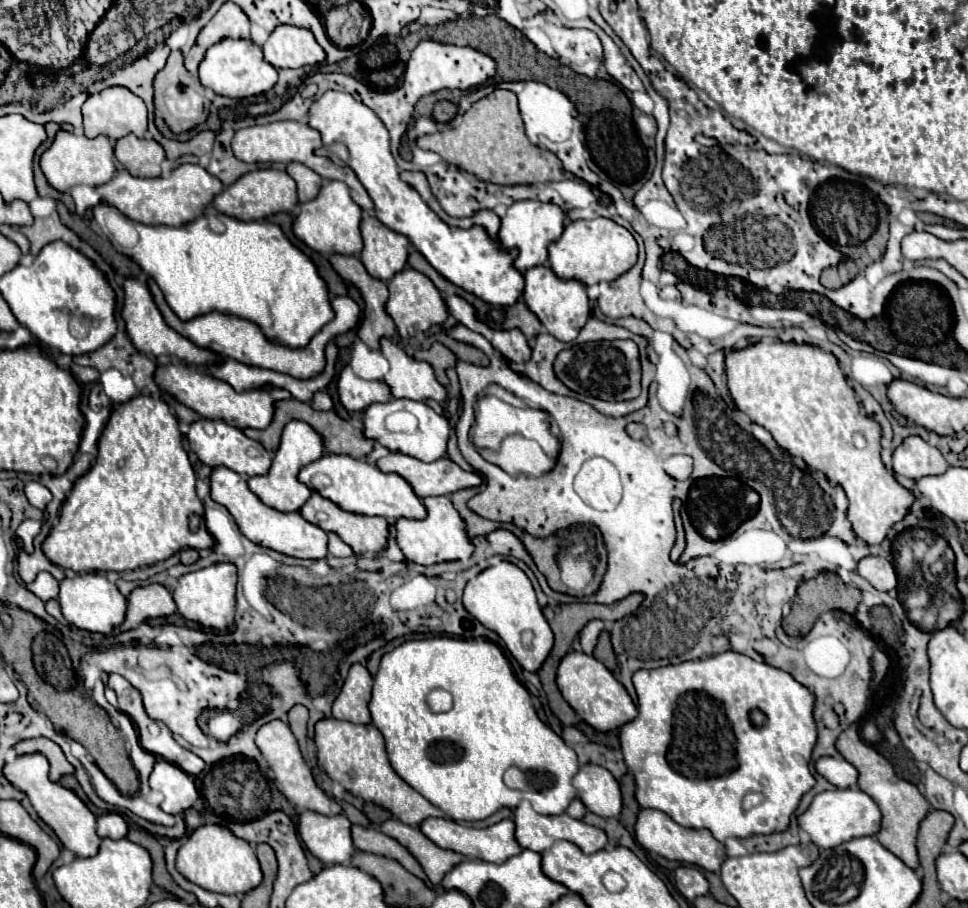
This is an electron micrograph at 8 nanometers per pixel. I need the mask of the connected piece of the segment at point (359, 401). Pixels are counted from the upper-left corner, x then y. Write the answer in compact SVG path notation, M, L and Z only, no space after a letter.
M345 366L341 370L339 380L337 380L337 392L339 392L341 404L351 412L365 410L373 402L391 400L391 392L389 392L387 384L377 382L377 380L373 380L373 382L361 380L353 374L351 366Z

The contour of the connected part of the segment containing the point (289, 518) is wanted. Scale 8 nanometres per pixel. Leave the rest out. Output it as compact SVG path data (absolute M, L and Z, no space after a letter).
M217 466L211 472L211 498L231 512L237 526L251 542L293 558L321 560L327 556L327 534L319 526L307 522L299 512L279 512L275 508L265 506L249 490L247 478L225 466Z

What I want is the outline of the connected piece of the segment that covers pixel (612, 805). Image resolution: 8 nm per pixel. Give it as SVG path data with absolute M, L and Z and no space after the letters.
M585 764L573 778L573 786L585 808L597 816L611 818L621 812L621 790L609 770L597 764Z

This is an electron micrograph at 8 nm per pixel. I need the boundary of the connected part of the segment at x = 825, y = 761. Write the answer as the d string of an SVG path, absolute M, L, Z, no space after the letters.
M823 756L815 762L815 768L837 788L849 788L857 784L857 776L859 776L857 768L849 764L843 756Z

